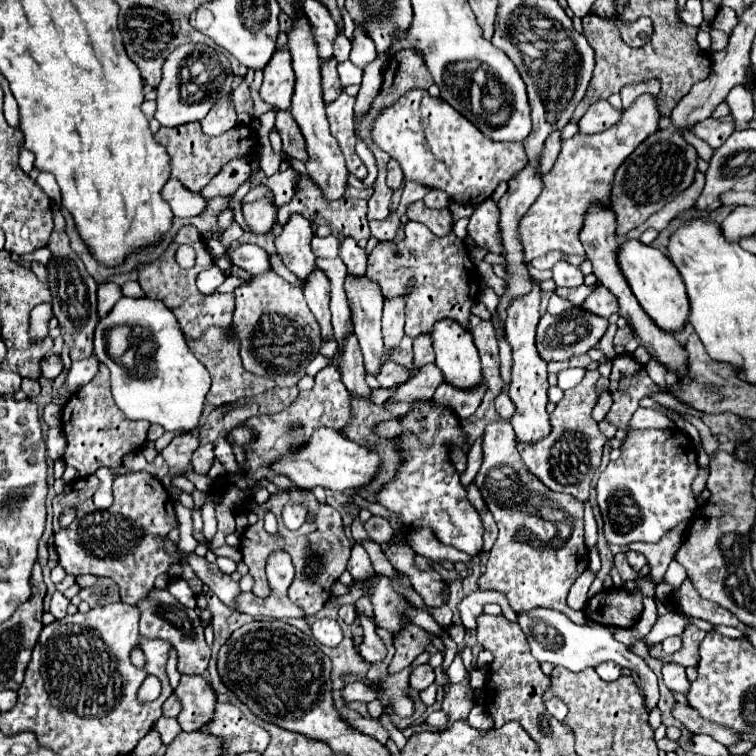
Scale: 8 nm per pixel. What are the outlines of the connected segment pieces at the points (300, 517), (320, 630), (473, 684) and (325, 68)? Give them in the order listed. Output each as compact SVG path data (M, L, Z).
M284 506L282 516L284 516L284 524L288 530L298 530L304 520L306 520L308 508L306 506Z
M322 618L316 620L312 626L312 636L322 644L322 646L338 646L342 640L342 630L336 620Z
M470 670L470 688L482 688L488 680L488 672L486 670Z
M332 58L328 64L322 64L322 98L326 104L334 102L344 86L340 84L338 72L336 72L336 58Z

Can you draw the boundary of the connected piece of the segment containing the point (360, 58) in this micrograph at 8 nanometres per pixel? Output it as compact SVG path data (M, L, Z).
M354 28L354 34L352 34L352 52L350 52L350 62L356 64L358 68L364 68L364 66L368 66L376 56L378 56L376 46L374 46L372 38L368 38L366 30L362 30L362 28Z

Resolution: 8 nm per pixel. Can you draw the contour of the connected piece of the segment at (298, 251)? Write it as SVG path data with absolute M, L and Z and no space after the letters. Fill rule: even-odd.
M294 214L290 222L282 228L282 234L276 236L276 250L284 262L284 266L298 276L302 286L308 276L316 270L316 256L312 254L310 220L300 214Z

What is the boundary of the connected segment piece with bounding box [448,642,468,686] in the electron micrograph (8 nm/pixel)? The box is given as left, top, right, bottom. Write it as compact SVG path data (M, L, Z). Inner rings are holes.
M462 642L462 644L458 644L458 650L456 650L456 656L454 656L454 660L452 660L452 664L450 664L450 668L448 668L448 676L450 676L450 686L452 684L458 684L458 682L462 682L464 678L466 678L466 674L468 674L468 670L466 670L466 666L464 666L464 662L462 662L462 650L466 648L466 644Z

